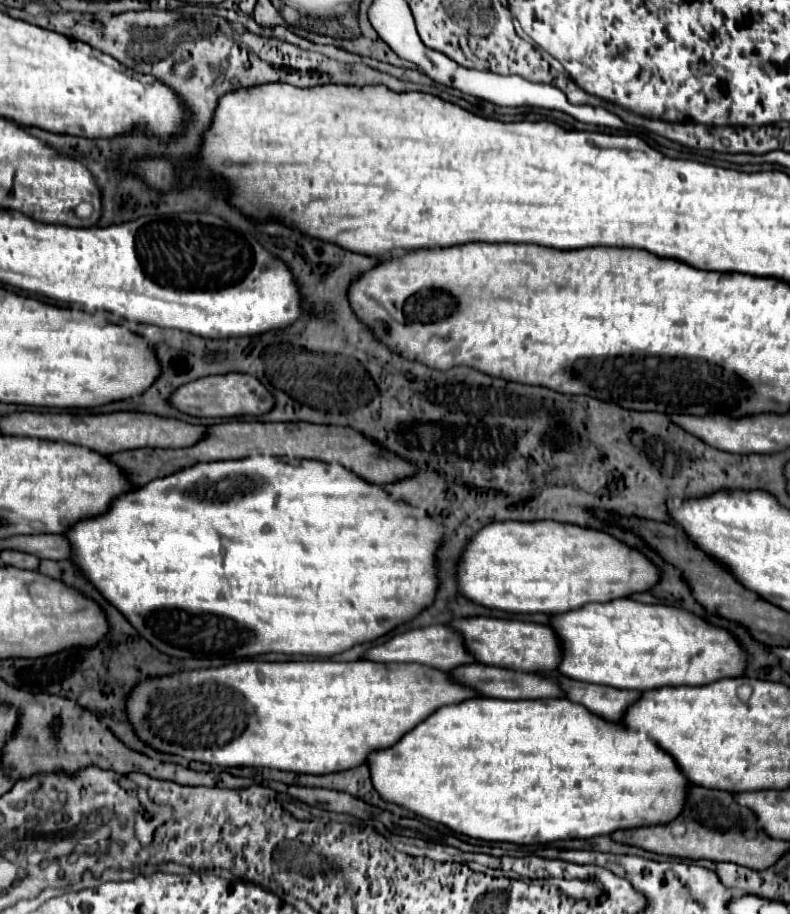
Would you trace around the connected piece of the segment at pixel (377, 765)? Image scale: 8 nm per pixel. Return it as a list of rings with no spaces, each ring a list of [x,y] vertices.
[[[480,697],[480,699],[468,699],[458,705],[440,707],[426,721],[414,727],[414,731],[408,731],[394,747],[370,753],[368,765],[372,767],[372,783],[376,791],[382,795],[382,799],[396,803],[430,821],[442,823],[456,833],[462,833],[474,839],[506,841],[506,843],[516,843],[516,845],[538,845],[538,843],[552,843],[558,839],[590,839],[598,835],[610,835],[618,829],[666,825],[668,821],[676,819],[676,815],[680,815],[680,809],[684,809],[684,801],[690,787],[690,781],[684,777],[674,757],[664,753],[664,749],[660,749],[652,737],[648,737],[646,733],[634,731],[628,725],[624,727],[624,723],[612,723],[612,721],[600,719],[598,715],[592,715],[586,707],[580,707],[578,703],[572,703],[568,699],[504,701],[504,699]]]

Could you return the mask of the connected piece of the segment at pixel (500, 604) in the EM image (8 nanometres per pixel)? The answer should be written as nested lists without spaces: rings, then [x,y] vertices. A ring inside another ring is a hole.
[[[508,521],[492,523],[472,539],[458,569],[458,589],[468,599],[508,613],[548,613],[558,615],[580,609],[588,603],[608,603],[634,593],[644,593],[660,583],[660,569],[640,551],[614,539],[612,535],[580,525],[556,521]]]

